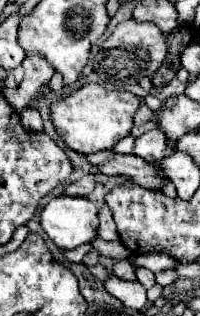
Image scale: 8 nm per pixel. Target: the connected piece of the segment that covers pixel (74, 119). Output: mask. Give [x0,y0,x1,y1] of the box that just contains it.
[50,83,140,155]

